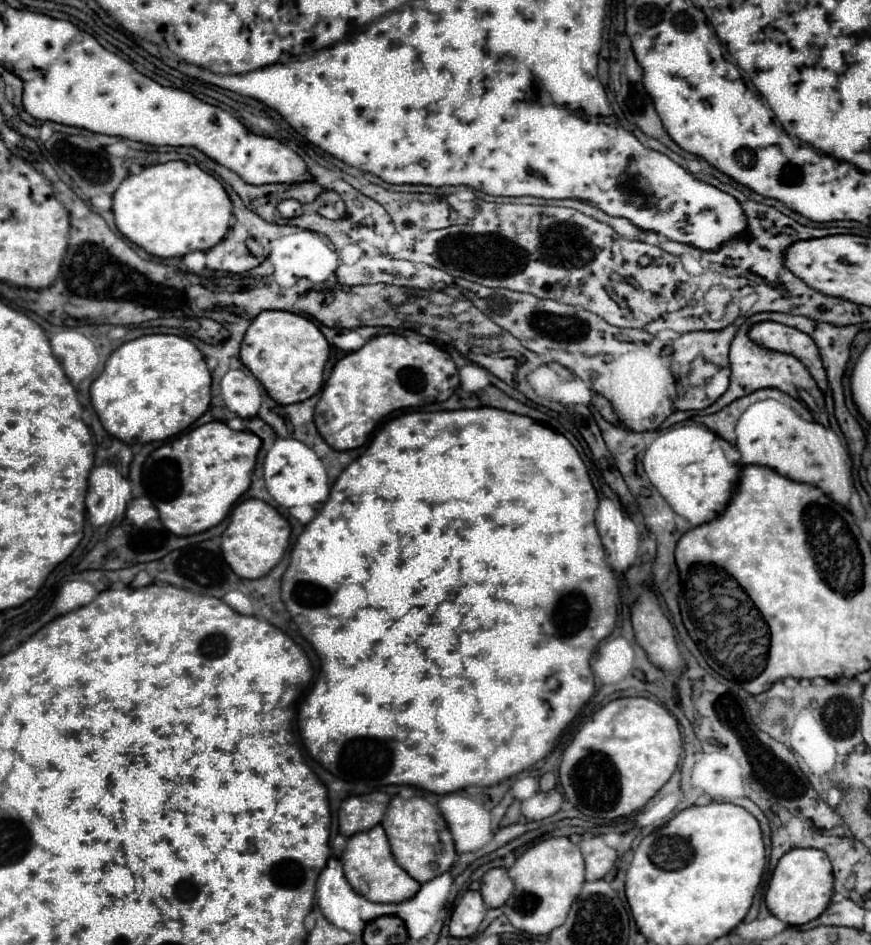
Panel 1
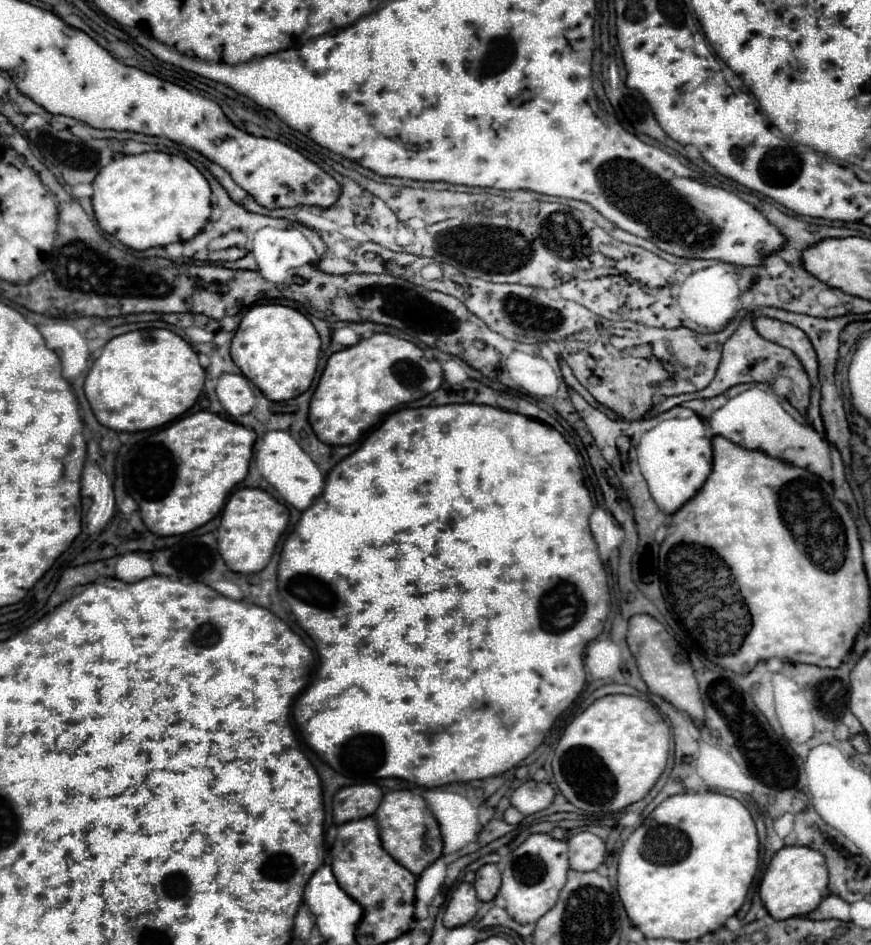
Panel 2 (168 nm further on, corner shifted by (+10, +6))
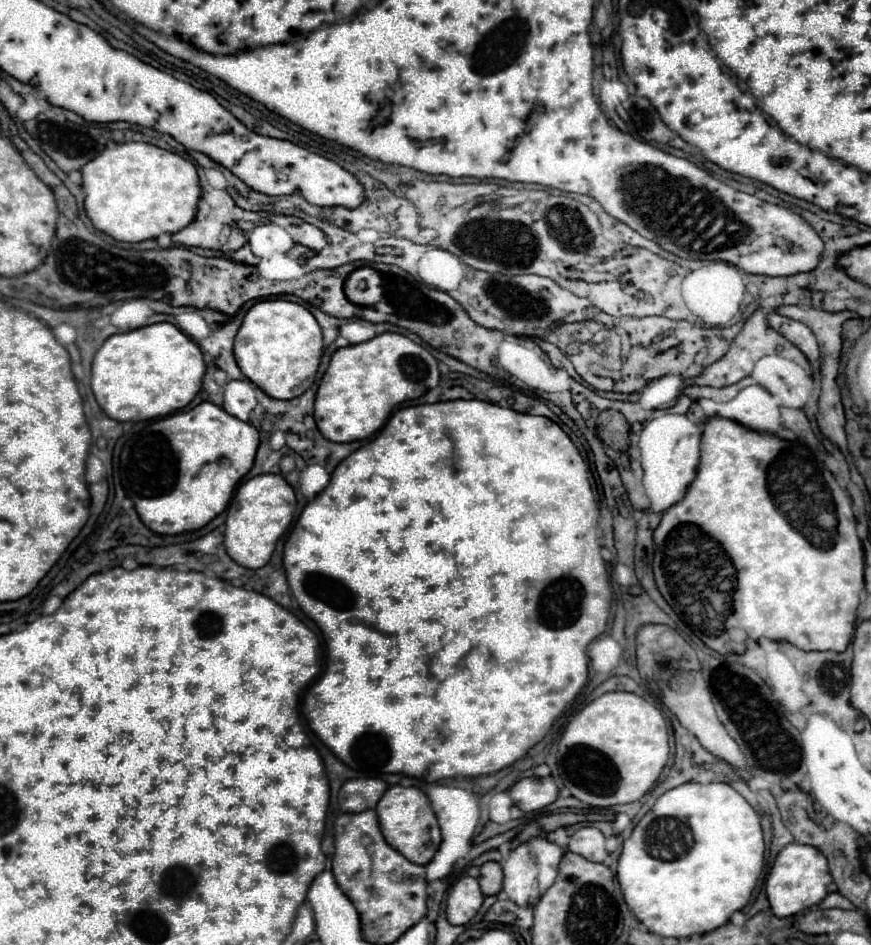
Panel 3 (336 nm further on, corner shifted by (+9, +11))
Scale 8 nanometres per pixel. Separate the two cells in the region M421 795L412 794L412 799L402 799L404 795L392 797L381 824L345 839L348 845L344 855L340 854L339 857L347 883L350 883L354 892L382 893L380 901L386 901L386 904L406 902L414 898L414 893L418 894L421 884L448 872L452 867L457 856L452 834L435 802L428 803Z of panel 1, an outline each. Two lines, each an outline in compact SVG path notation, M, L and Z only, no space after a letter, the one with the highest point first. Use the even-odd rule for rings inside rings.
M412 794L412 799L402 799L404 795L392 797L381 825L398 866L418 883L424 884L448 872L457 855L452 834L438 806L434 801L428 803L421 795Z
M375 825L369 831L361 831L345 839L346 851L339 855L347 883L350 883L356 893L382 893L380 901L386 904L397 904L414 898L421 884L398 866L392 854L391 847L382 825Z

